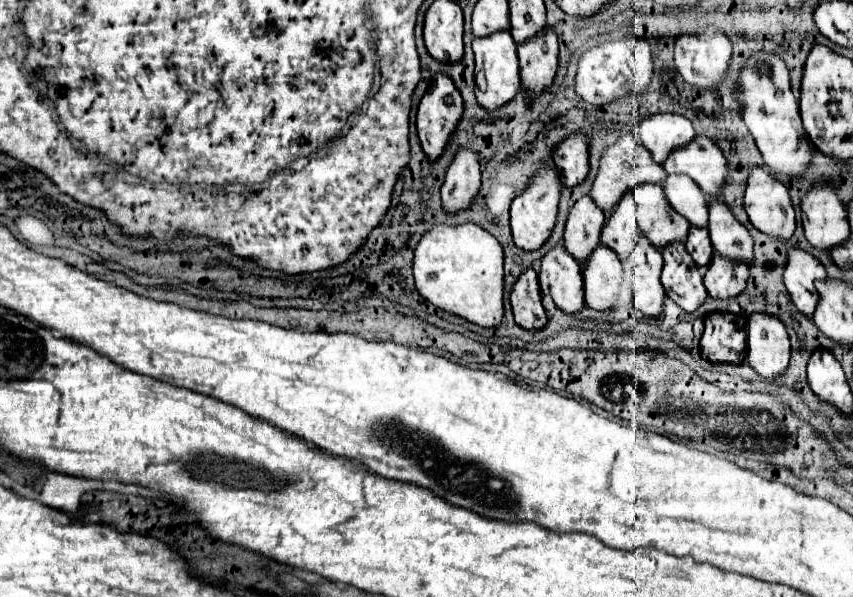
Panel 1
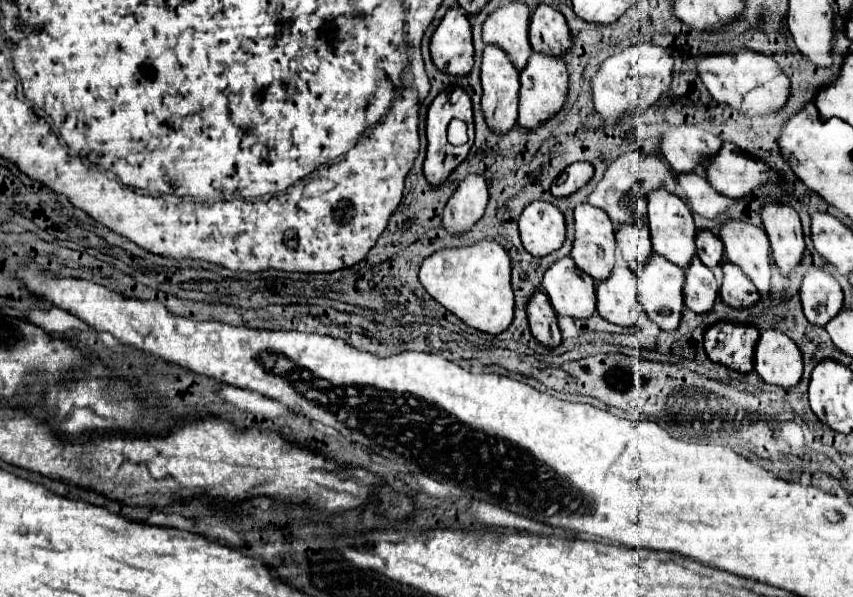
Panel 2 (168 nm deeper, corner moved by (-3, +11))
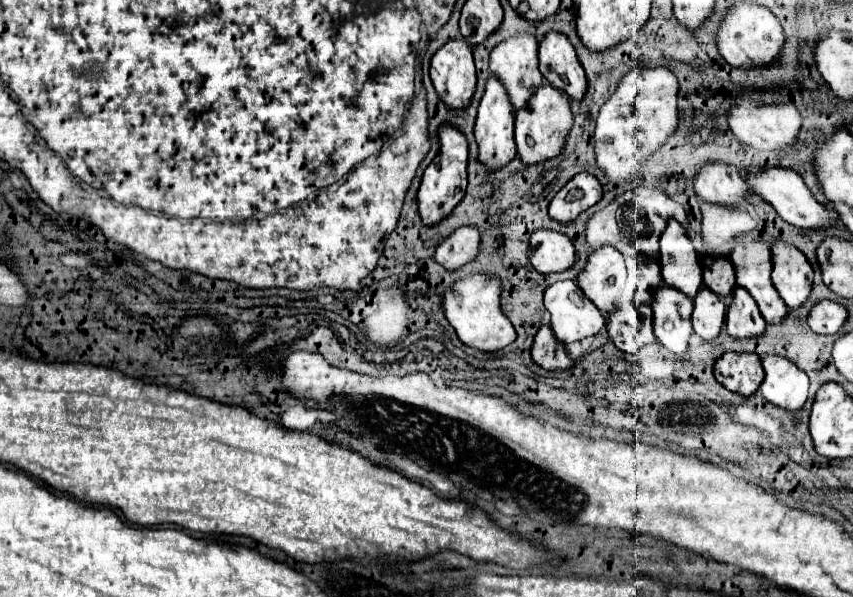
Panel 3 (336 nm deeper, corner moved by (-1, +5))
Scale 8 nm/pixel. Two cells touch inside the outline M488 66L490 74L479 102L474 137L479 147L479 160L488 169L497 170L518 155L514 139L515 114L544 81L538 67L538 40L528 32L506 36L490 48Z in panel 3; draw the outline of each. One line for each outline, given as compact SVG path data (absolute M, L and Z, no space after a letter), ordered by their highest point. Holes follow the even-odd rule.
M518 32L516 35L506 36L498 44L490 48L488 66L490 73L496 75L505 85L505 89L512 99L514 112L524 107L526 100L534 90L542 85L544 78L538 67L538 40L528 32Z
M493 73L488 74L484 94L479 102L474 125L474 137L477 140L479 160L490 170L503 168L518 155L514 139L514 107L505 85Z

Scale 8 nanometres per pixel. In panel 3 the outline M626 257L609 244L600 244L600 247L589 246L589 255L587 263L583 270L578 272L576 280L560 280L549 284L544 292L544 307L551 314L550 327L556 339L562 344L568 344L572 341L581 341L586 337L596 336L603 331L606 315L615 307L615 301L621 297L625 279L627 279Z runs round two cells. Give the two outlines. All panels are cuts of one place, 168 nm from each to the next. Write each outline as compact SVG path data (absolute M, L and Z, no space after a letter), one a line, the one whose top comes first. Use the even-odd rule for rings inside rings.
M600 244L600 247L597 248L589 246L587 263L585 263L583 270L577 274L576 282L578 287L582 289L590 301L593 301L603 316L606 316L609 314L609 311L613 310L615 301L623 293L628 270L625 263L626 257L616 247L612 247L612 245Z
M560 280L549 284L544 292L544 307L551 314L550 327L556 339L562 344L596 336L604 329L606 316L603 316L593 301L585 296L576 280Z

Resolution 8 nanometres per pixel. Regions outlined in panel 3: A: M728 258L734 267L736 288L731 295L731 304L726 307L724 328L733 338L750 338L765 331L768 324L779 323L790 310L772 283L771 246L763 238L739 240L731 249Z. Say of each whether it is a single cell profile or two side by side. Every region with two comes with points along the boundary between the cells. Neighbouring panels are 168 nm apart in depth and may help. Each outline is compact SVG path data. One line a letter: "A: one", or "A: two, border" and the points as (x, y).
A: two, border (736, 286), (742, 287), (750, 295), (756, 303), (761, 316), (768, 323)

